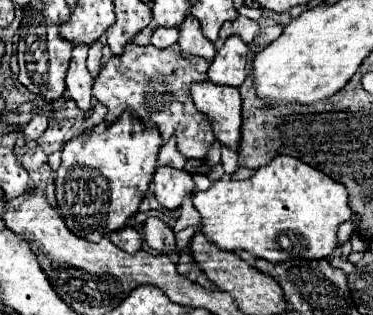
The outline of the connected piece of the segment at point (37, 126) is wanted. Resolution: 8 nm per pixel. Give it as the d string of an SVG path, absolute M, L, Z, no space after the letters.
M41 114L33 116L33 120L31 120L31 122L25 126L25 130L23 130L23 138L25 138L25 142L39 140L41 134L45 132L45 128L47 128L47 118L41 116Z

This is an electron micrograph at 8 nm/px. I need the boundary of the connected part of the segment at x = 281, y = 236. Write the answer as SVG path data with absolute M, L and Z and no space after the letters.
M277 156L271 164L259 168L255 176L247 180L223 178L213 182L207 192L197 192L193 196L193 206L201 214L203 224L201 230L221 250L243 248L255 258L265 258L269 262L283 262L291 258L307 258L307 260L329 258L333 250L341 246L337 240L339 226L353 218L353 210L349 206L347 190L343 188L343 184L331 180L327 174L291 156Z

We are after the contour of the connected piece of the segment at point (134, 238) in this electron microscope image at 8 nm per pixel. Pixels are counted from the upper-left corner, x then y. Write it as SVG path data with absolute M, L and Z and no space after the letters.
M129 226L119 230L119 232L111 232L109 238L117 248L121 248L125 252L139 252L141 246L143 246L143 240L141 240L139 232L135 228L129 228Z

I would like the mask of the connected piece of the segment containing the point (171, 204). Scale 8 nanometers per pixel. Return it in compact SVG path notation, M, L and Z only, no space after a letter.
M157 168L155 172L153 194L165 210L177 210L183 204L185 196L193 192L193 188L193 178L185 170Z

